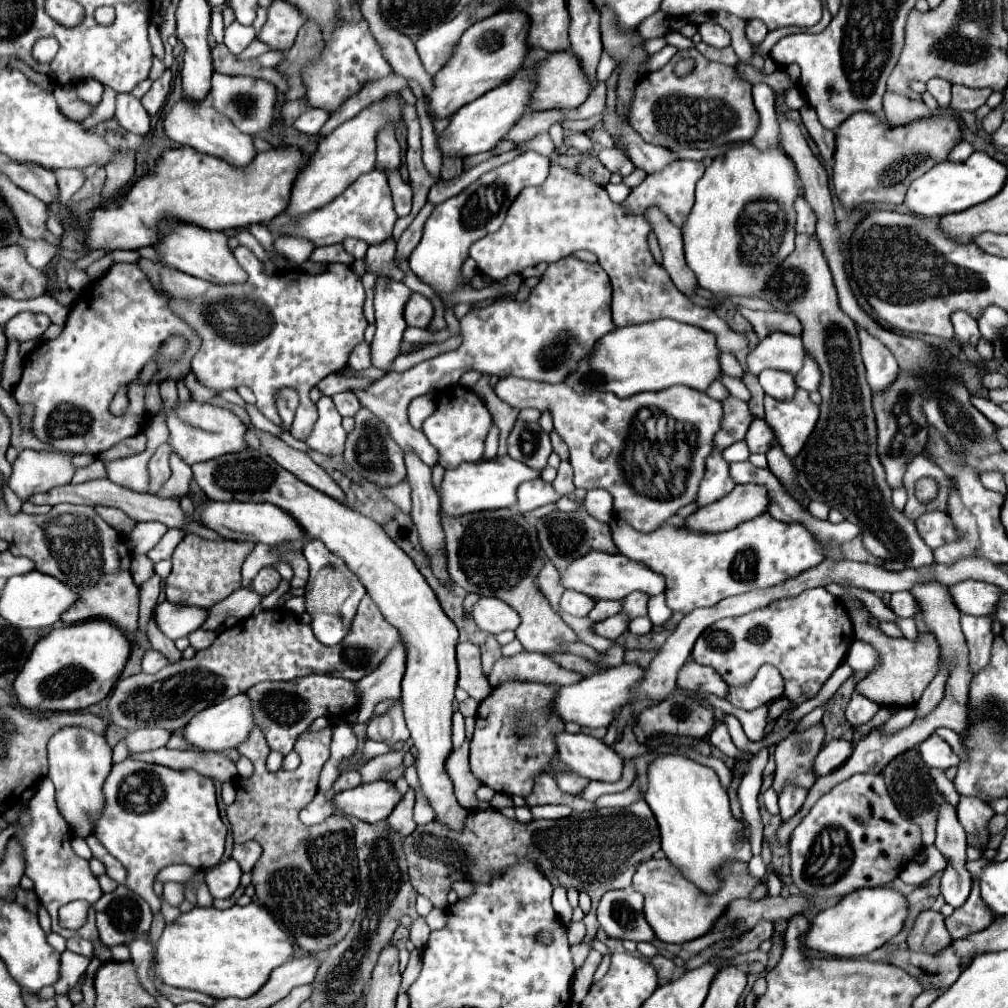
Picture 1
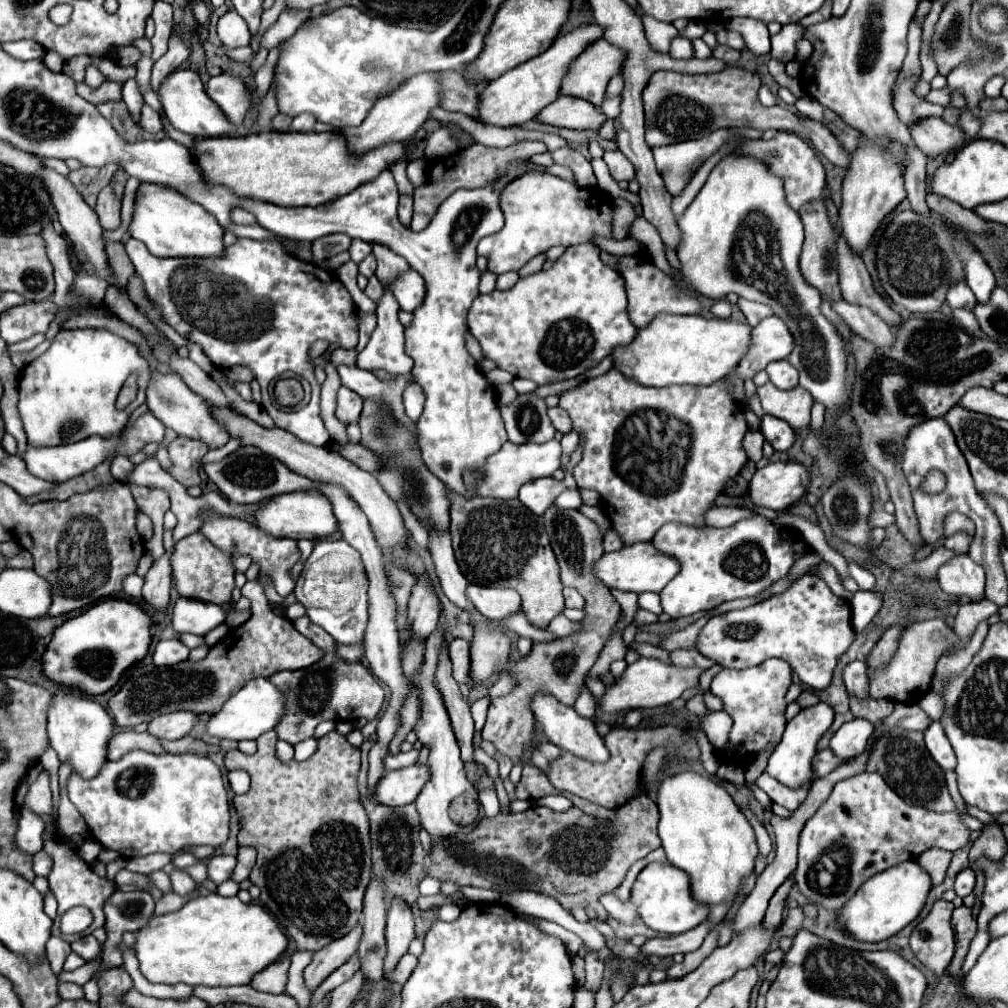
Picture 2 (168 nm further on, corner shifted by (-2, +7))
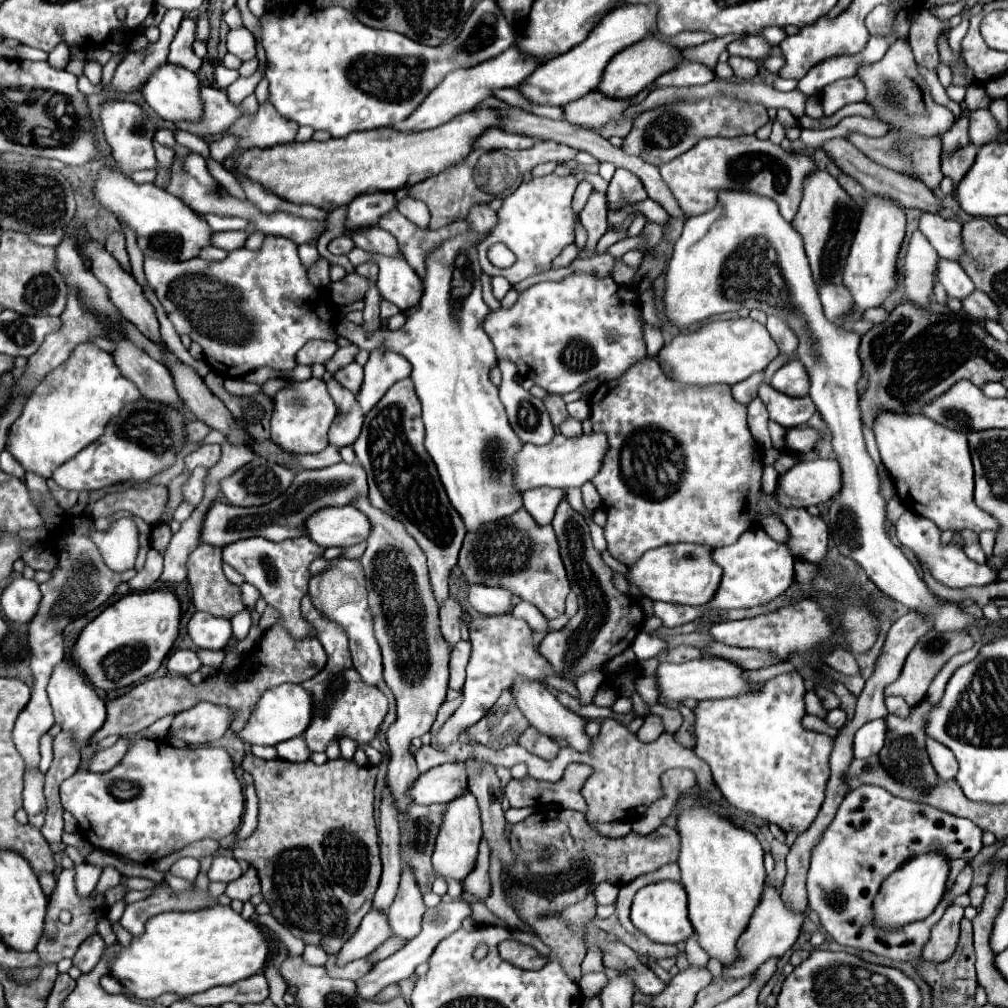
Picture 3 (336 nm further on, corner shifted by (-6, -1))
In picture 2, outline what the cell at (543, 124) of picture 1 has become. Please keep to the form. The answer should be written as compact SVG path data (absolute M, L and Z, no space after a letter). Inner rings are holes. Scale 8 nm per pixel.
M559 96L537 114L539 122L551 122L553 126L571 126L573 130L599 130L607 116L591 106L591 102L575 96Z

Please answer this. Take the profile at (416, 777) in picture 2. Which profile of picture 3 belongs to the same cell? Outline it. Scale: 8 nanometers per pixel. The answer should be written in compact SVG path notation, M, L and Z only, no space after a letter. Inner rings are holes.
M441 764L423 772L407 790L413 804L447 804L467 788L465 764Z

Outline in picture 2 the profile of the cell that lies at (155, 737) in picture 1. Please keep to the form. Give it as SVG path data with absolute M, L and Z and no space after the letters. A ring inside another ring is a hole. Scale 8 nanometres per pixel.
M177 710L177 712L163 714L159 718L153 718L149 722L149 732L155 734L157 738L179 740L179 738L187 736L195 728L197 722L199 722L199 714Z

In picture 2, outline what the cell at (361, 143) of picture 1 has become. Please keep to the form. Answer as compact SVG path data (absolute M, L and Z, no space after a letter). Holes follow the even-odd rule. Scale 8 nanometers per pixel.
M435 72L417 74L415 78L409 78L395 94L389 94L387 98L379 98L379 102L373 106L371 114L363 120L363 124L355 130L343 130L347 136L349 148L355 154L363 154L367 150L373 150L385 142L401 142L415 136L415 132L429 120L431 110L441 104L441 80Z

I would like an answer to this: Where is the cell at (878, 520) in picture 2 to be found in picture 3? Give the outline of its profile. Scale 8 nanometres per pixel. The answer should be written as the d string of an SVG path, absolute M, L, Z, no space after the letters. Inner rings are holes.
M905 512L897 522L895 522L895 532L897 532L897 538L903 546L911 548L915 552L915 556L927 564L929 572L933 574L935 580L939 580L941 584L949 586L949 588L967 588L967 586L985 586L989 582L995 580L995 574L993 570L987 566L987 564L977 564L973 560L969 560L963 552L961 546L957 544L947 544L947 546L941 546L941 532L935 528L933 522L929 522L927 518L915 514L915 512Z

